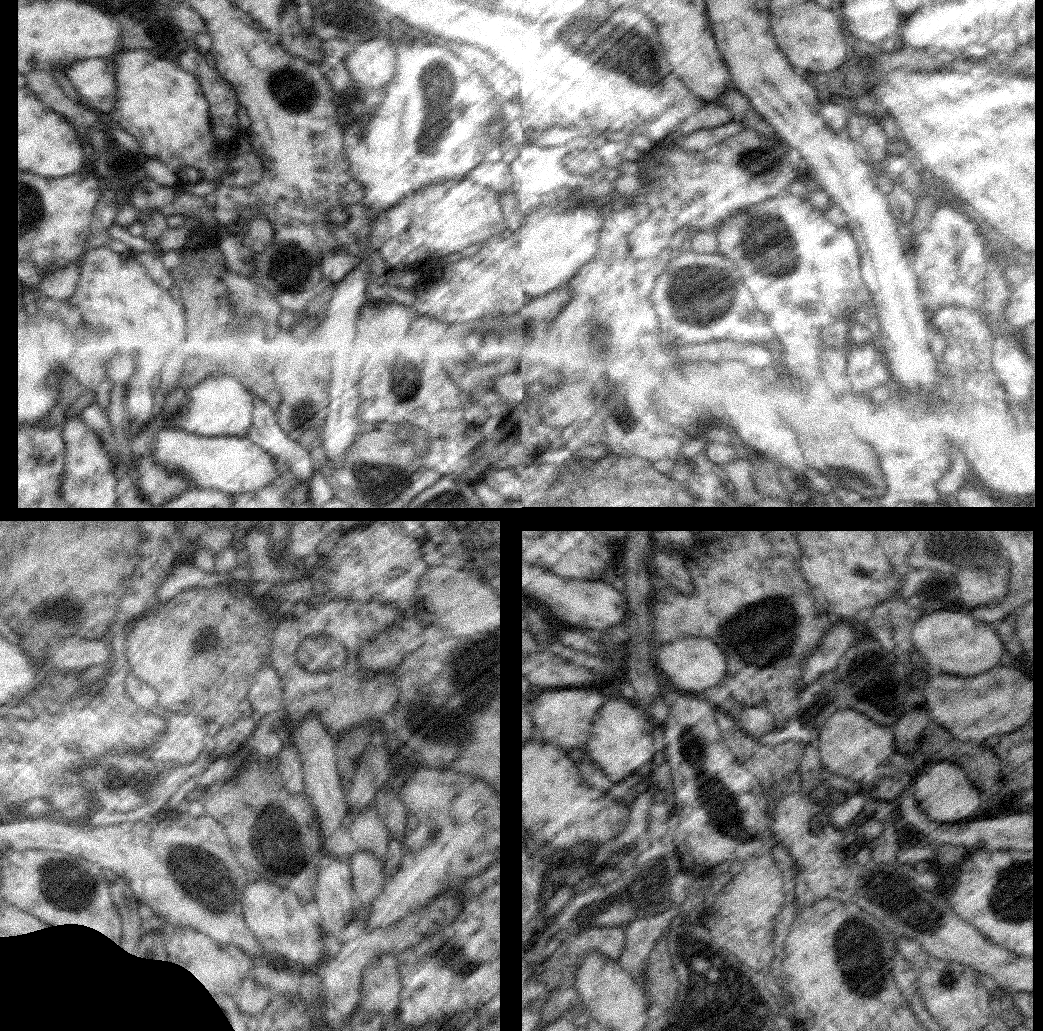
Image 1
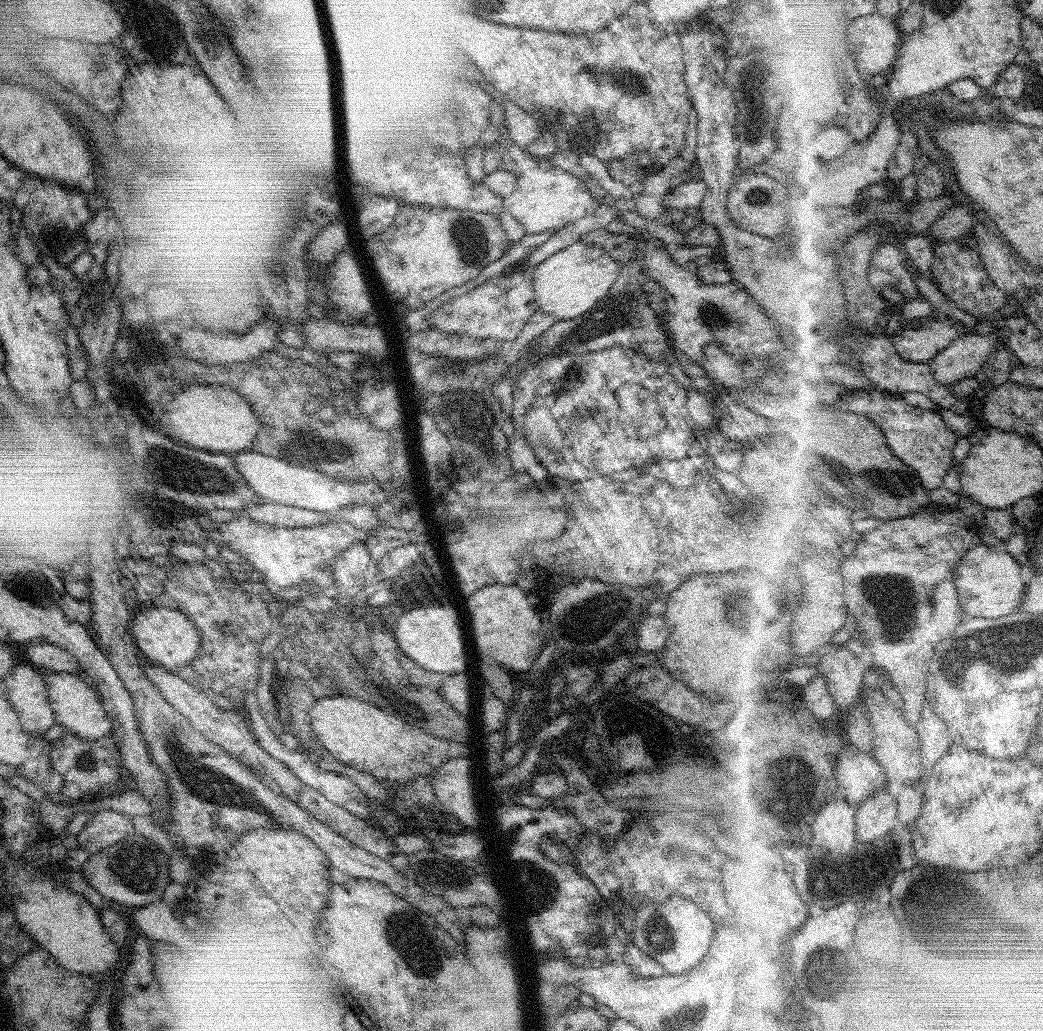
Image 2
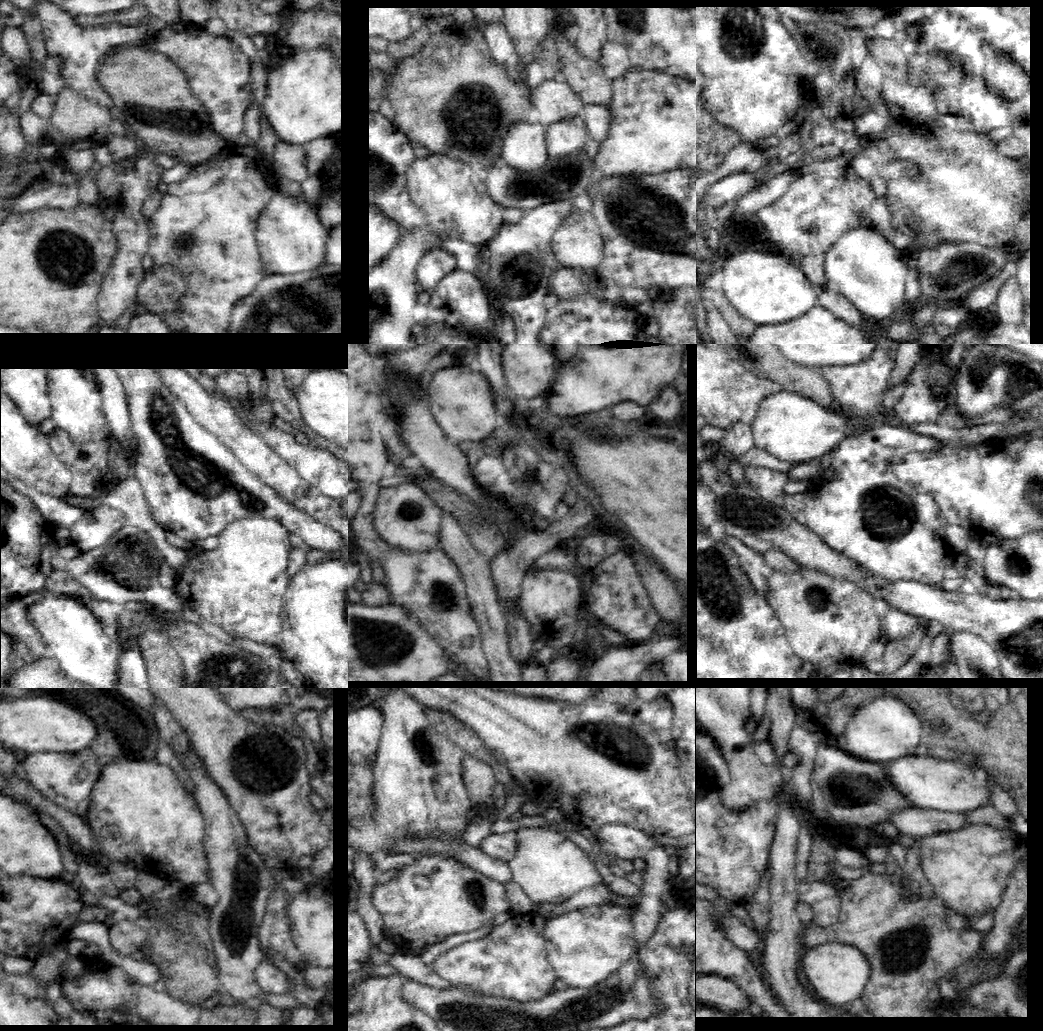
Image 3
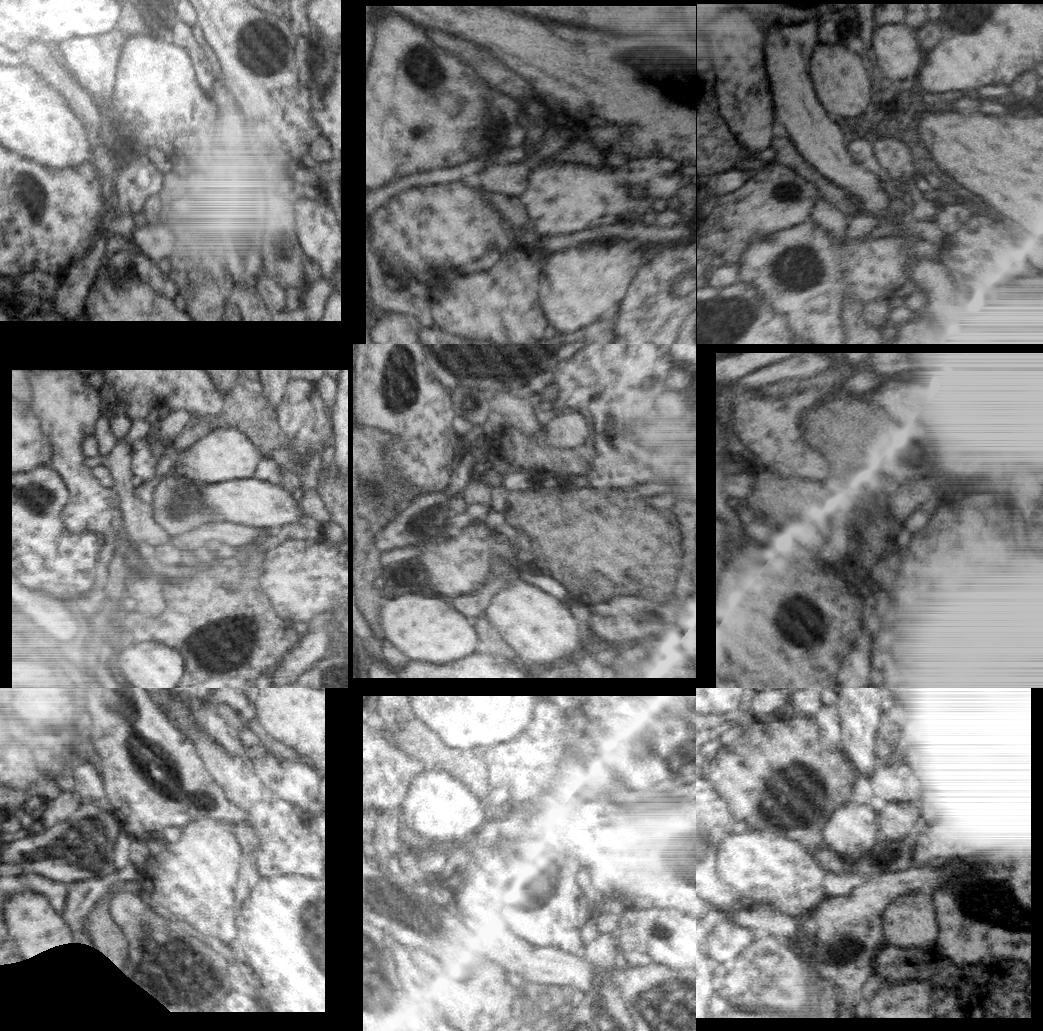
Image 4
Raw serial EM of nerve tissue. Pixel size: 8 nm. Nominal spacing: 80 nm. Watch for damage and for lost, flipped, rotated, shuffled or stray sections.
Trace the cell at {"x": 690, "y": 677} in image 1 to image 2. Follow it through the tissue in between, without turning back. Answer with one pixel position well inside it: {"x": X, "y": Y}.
{"x": 167, "y": 637}

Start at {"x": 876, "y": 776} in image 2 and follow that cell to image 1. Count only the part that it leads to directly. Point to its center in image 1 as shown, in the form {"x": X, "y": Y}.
{"x": 370, "y": 830}

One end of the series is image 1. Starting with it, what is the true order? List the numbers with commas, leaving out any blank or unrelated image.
1, 4, 3, 2

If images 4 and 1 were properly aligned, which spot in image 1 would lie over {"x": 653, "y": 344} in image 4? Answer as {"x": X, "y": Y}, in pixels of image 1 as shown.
{"x": 637, "y": 313}

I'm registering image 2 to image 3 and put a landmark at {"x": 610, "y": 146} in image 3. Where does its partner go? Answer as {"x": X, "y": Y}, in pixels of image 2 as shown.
{"x": 918, "y": 843}

